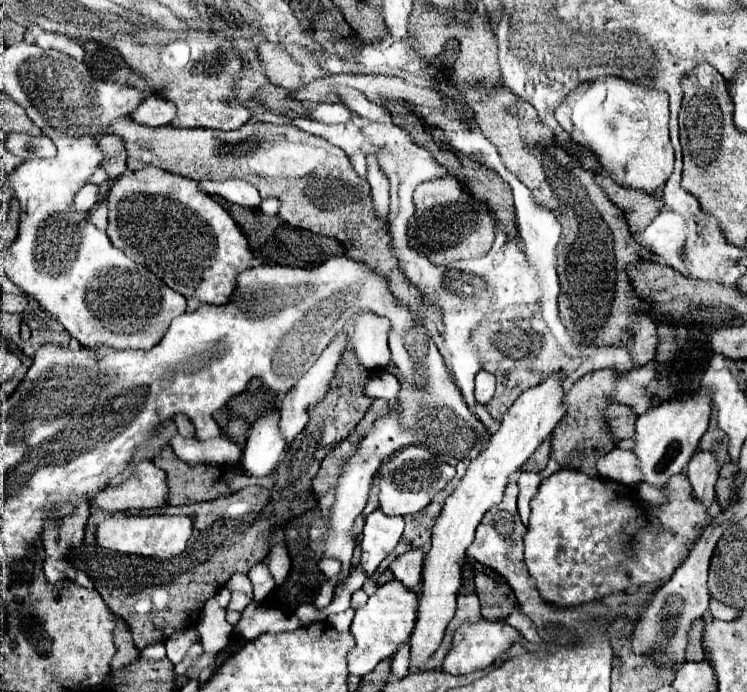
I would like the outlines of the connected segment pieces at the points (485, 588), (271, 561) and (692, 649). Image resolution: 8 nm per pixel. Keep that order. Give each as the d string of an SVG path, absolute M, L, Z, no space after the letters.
M478 573L474 583L476 583L476 595L480 597L484 619L502 621L516 609L518 603L508 583L496 583L484 573Z
M282 544L275 545L269 552L267 563L276 584L281 585L291 570L291 559L286 547Z
M702 619L694 621L692 631L690 631L686 661L700 661L702 659L702 631L704 631L704 621Z

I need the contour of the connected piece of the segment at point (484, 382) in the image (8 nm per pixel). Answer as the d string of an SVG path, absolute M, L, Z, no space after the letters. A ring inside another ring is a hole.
M484 369L478 371L478 375L476 375L476 401L478 403L486 405L492 399L494 383L496 383L496 377L492 373L488 373Z

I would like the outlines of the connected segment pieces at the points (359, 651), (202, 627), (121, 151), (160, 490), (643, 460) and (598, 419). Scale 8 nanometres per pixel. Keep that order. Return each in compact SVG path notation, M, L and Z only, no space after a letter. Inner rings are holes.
M388 581L384 585L378 585L376 593L370 595L368 603L360 607L352 621L352 635L356 639L356 647L350 651L348 657L348 671L352 675L366 675L370 673L380 661L392 657L400 645L404 645L410 639L410 633L416 623L416 609L418 609L418 595L410 589L406 589L400 581Z
M210 599L204 605L204 613L202 613L202 621L198 625L198 633L200 633L200 641L202 641L206 653L222 651L234 633L234 627L226 621L224 613L226 613L226 609L222 609L216 603L216 599Z
M102 135L100 141L102 149L106 149L106 161L102 163L102 167L108 171L110 179L118 179L124 171L126 171L126 147L124 147L124 141L122 137L118 135Z
M142 461L136 471L124 483L116 487L106 487L92 505L102 511L126 511L126 509L152 509L164 507L168 499L166 473L158 469L152 461Z
M700 387L696 393L684 399L664 401L638 417L634 453L640 459L640 469L646 483L664 487L672 475L682 473L686 469L690 457L698 449L698 443L708 427L710 411L712 411L712 389Z
M602 369L602 371L594 371L594 373L586 373L580 381L576 381L572 385L572 389L566 395L566 415L560 419L560 423L556 425L554 433L552 433L552 455L556 457L556 461L562 467L572 467L572 469L580 469L588 475L598 475L598 471L594 469L594 459L596 459L596 449L598 451L610 451L616 443L614 443L614 435L610 433L608 423L604 421L604 411L610 405L614 387L618 381L618 373L612 369ZM574 449L584 449L586 459L582 465L576 465L570 459L570 451Z

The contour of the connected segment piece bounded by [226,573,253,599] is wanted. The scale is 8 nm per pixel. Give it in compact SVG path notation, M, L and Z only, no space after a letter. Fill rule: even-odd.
M236 573L236 575L226 583L226 587L228 587L230 591L242 591L242 593L245 593L250 599L253 599L252 583L250 583L248 575Z

